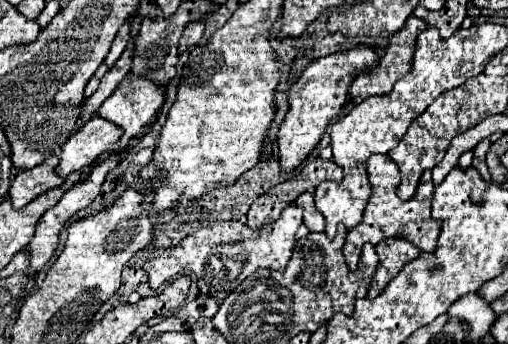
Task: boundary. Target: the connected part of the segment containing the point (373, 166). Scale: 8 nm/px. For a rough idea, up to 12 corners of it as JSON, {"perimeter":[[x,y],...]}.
{"perimeter":[[368,159],[372,197],[348,231],[344,257],[358,267],[364,243],[406,239],[432,253],[440,221],[396,195],[398,165]]}

